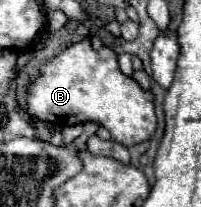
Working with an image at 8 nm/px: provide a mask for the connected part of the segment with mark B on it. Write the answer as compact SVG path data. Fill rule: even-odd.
M89 37L67 47L41 67L41 77L29 87L27 111L59 127L95 121L109 129L113 139L125 147L147 141L157 127L151 91L143 91L133 79L121 73L113 49L101 47L101 51L95 51Z

